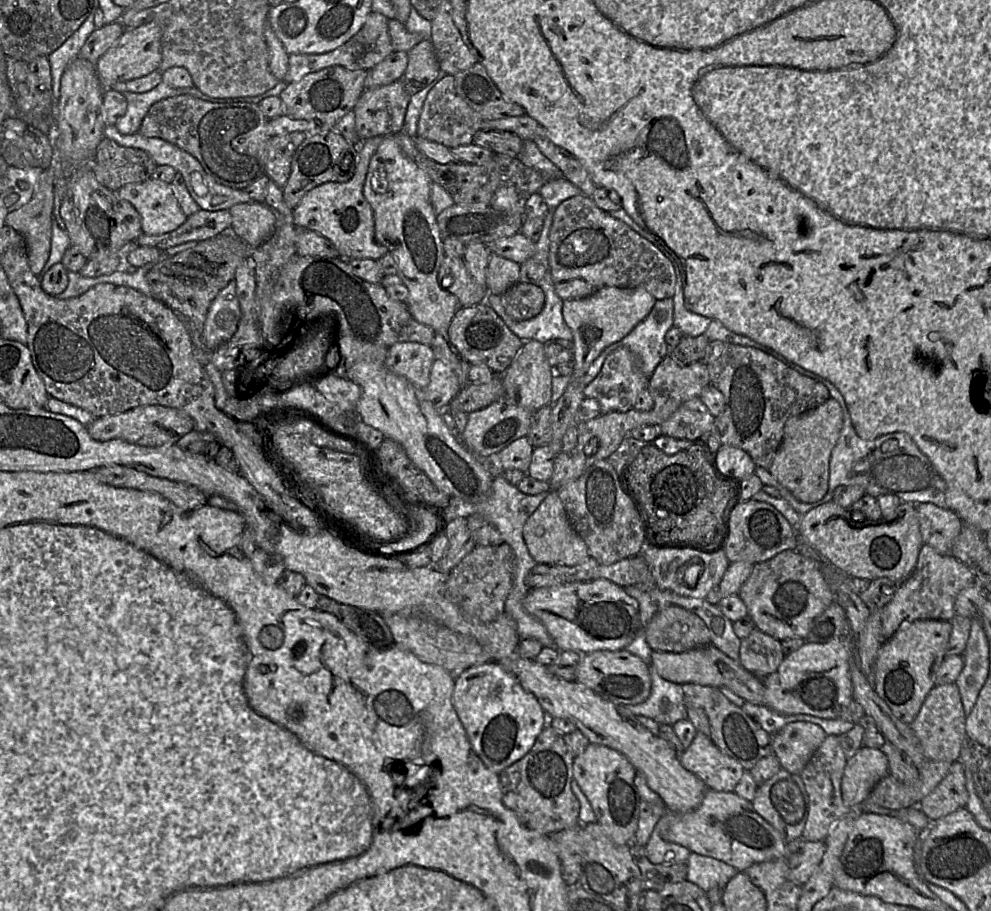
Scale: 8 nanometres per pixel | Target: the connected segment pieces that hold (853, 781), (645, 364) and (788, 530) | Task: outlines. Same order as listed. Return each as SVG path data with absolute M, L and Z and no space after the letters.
M861 747L848 758L841 781L846 806L859 808L875 785L889 774L889 760L880 748Z
M672 298L656 300L647 317L642 320L622 340L605 348L601 354L591 363L583 377L583 385L586 387L599 373L607 356L618 348L627 348L635 353L640 360L640 367L646 377L650 377L658 364L670 353L670 348L665 341L666 332L673 326L674 303Z
M738 502L729 514L727 526L729 532L722 549L730 563L744 561L754 565L767 561L784 550L796 550L799 543L796 529L778 510L764 502Z

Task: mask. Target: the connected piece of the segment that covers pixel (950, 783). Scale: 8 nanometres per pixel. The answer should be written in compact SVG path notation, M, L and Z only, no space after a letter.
M957 761L952 763L944 779L918 805L930 820L936 820L965 808L968 797L965 768Z

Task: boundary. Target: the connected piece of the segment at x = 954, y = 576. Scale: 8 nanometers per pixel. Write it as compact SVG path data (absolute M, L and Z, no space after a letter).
M924 544L913 572L899 583L892 599L880 610L884 639L889 640L902 625L915 620L950 621L955 616L957 595L973 583L974 574L967 565Z

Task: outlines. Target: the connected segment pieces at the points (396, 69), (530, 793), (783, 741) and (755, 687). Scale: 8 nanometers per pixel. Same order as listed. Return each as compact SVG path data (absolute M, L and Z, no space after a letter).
M393 51L383 61L368 70L366 88L376 88L402 80L407 64L407 52Z
M545 725L530 751L498 774L503 804L528 828L545 836L580 825L580 803L571 788L575 756L563 735Z
M793 722L771 735L771 749L780 766L799 775L827 734L818 725Z
M711 644L682 653L652 651L651 661L657 673L672 683L726 687L747 702L757 705L764 703L763 679L745 669L738 661L728 657Z

